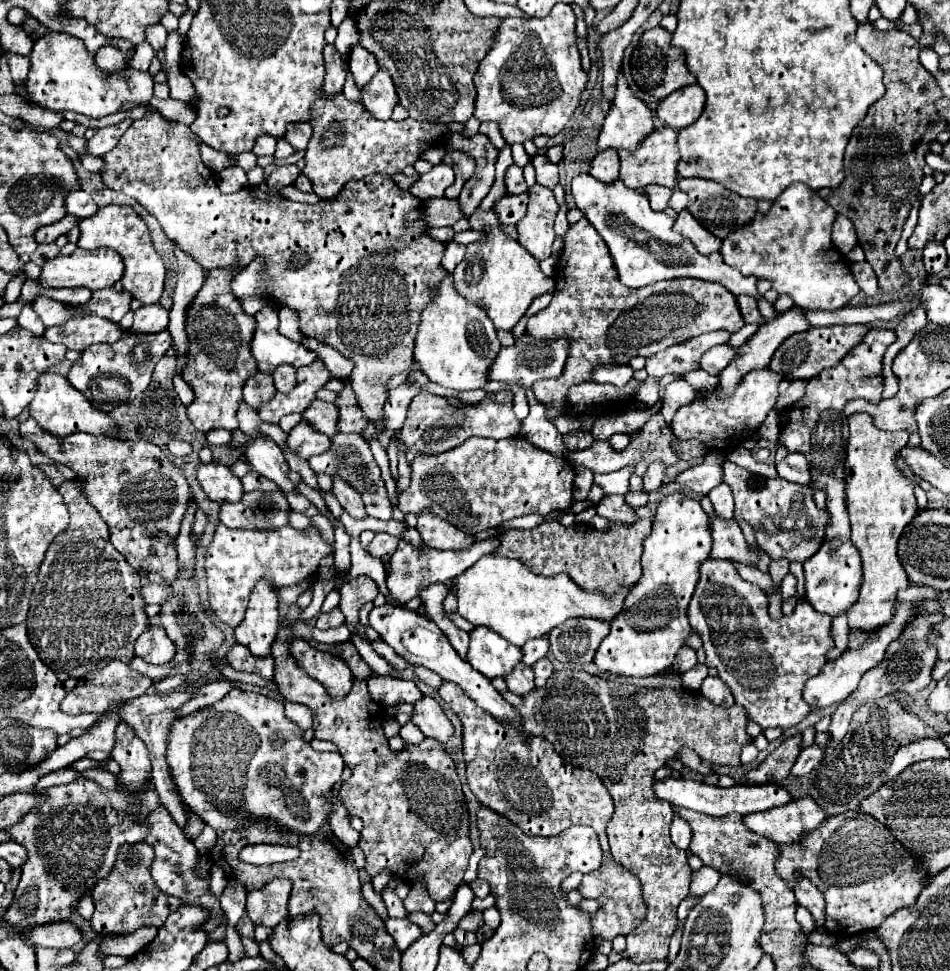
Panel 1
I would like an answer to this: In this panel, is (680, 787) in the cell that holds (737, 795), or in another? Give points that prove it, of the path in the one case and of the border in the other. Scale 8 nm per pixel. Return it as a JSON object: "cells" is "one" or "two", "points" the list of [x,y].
{"cells":"one","points":[[705,791],[687,794]]}

